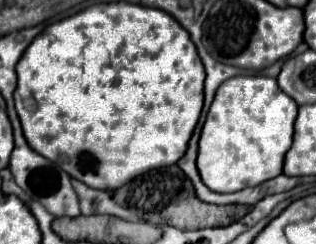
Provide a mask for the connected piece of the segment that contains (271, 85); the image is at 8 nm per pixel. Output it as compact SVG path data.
M231 77L221 83L199 139L197 169L203 183L215 193L235 193L281 175L285 153L293 143L295 119L297 103L279 91L273 77Z

